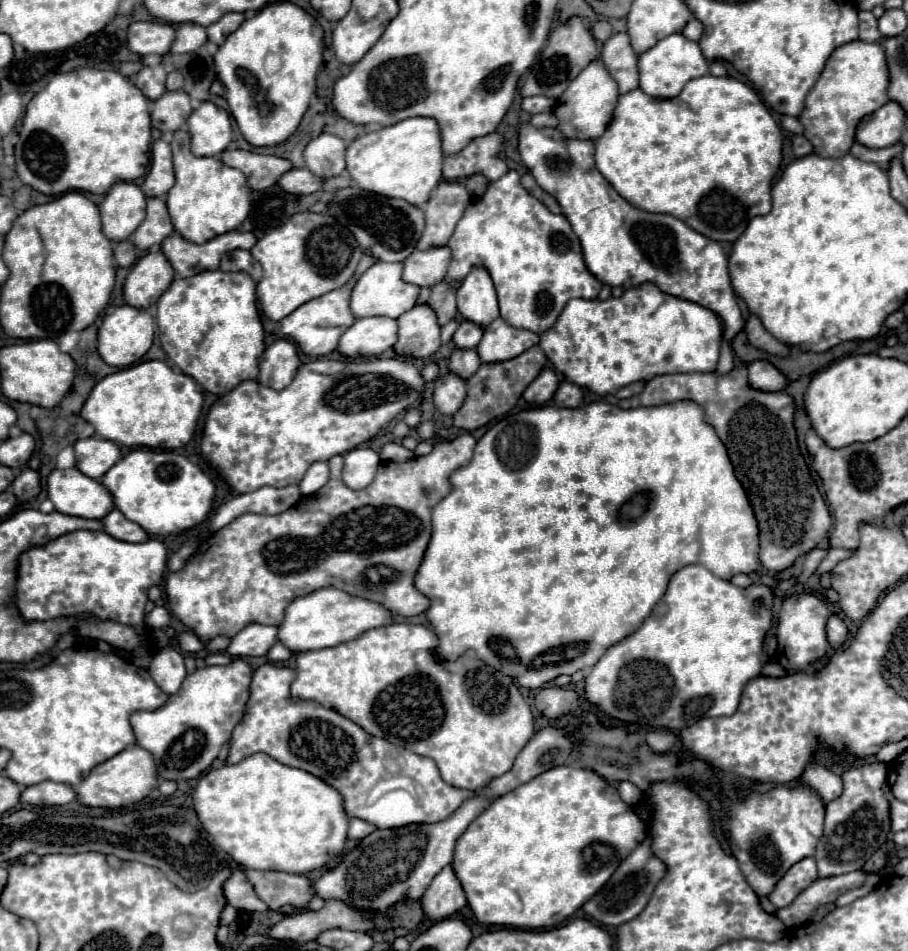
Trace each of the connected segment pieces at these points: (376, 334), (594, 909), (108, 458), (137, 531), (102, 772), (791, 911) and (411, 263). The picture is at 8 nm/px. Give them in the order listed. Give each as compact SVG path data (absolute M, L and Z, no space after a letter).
M364 317L340 337L338 351L346 357L382 355L398 341L398 323L392 317Z
M650 835L638 845L638 849L634 849L634 853L630 853L622 865L614 871L614 875L610 877L610 881L584 905L584 911L596 919L602 925L622 925L630 919L634 919L648 903L654 887L658 885L658 881L664 877L666 873L666 865L660 857L656 857L652 853L652 839Z
M88 437L74 443L76 467L88 477L100 479L120 459L120 449L114 441L102 437Z
M118 509L110 511L104 519L104 531L110 533L112 537L120 539L120 541L128 541L128 543L142 543L148 541L150 535L134 521L128 521Z
M132 745L118 753L116 757L104 761L98 765L78 787L78 801L90 807L108 807L108 809L118 809L118 807L128 807L132 803L142 801L154 787L158 785L158 775L156 775L156 763L150 751Z
M858 869L858 871L846 873L846 875L818 879L808 889L804 889L788 907L778 909L776 917L780 917L780 921L788 927L802 925L810 919L814 909L836 901L842 893L846 893L850 889L860 887L866 881L866 877L868 877L868 873L864 869Z
M448 245L426 249L426 251L414 249L414 253L404 261L402 279L420 287L432 287L446 277L450 259L452 253Z

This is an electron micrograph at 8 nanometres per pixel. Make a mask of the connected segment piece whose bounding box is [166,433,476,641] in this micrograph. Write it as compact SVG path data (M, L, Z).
M462 433L454 441L436 443L432 453L424 457L414 457L406 463L386 461L380 465L376 479L360 491L344 485L342 457L332 457L328 461L330 481L318 493L278 515L244 513L236 517L230 525L206 539L182 571L168 573L166 595L170 611L202 641L210 641L218 635L234 637L250 623L278 627L284 621L286 607L296 597L304 597L324 585L344 589L356 597L378 601L396 615L410 617L428 611L430 599L414 587L414 577L432 535L430 513L432 507L436 507L452 491L450 475L470 463L474 445L476 439L470 433Z

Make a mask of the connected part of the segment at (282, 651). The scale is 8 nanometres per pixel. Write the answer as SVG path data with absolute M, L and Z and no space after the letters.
M276 643L274 649L270 649L270 653L266 655L270 661L288 661L292 657L292 651L288 647L284 647L282 643Z

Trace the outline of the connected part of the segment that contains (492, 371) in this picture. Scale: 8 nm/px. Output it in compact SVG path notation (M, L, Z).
M538 345L530 347L522 355L508 359L508 361L498 361L498 363L482 363L480 369L468 379L468 397L454 413L454 425L466 431L474 431L492 419L508 413L516 403L522 391L534 381L534 377L544 369L546 365L546 355Z

